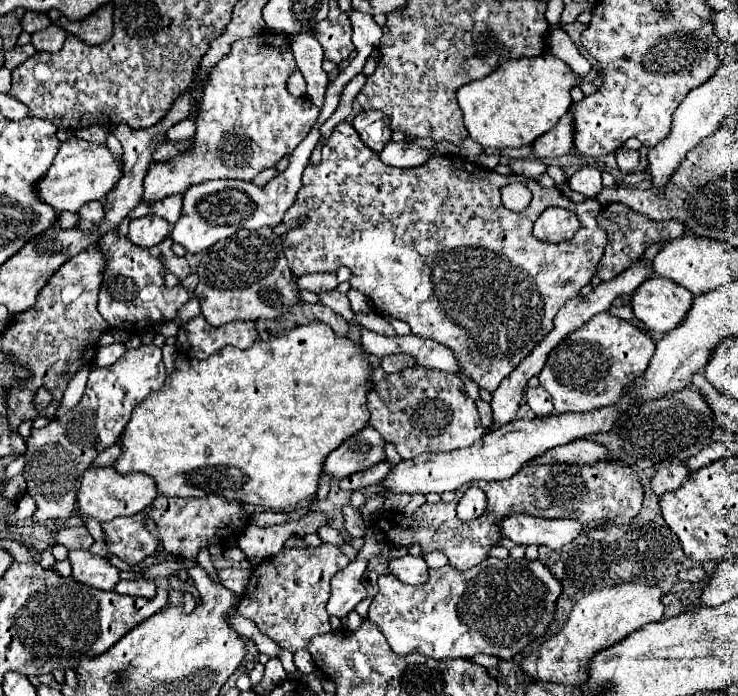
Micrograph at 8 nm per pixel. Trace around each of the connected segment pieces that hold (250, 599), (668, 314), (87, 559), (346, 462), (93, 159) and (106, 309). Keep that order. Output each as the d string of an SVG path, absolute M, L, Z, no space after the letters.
M323 544L319 548L285 546L277 556L263 560L251 574L247 590L239 604L239 614L257 624L259 632L275 640L281 648L297 652L309 646L309 640L317 634L327 634L329 614L325 604L329 600L331 578L347 568L349 558L335 546Z
M659 276L647 278L631 300L633 314L655 334L663 336L677 328L693 304L693 294L683 286Z
M71 550L69 560L73 566L73 578L101 590L113 590L119 582L119 570L103 556L95 556L89 550Z
M365 426L361 432L347 438L339 448L335 448L325 458L323 472L337 480L351 476L355 472L363 472L375 466L377 462L385 460L383 446L385 440L381 438L381 434L375 428Z
M69 138L61 142L57 156L53 158L53 164L49 166L45 178L41 178L35 184L37 196L53 206L57 212L69 210L69 212L79 212L81 206L89 200L101 200L103 196L109 194L109 190L117 184L121 178L121 162L113 158L113 154L107 150L107 146L99 144L89 144L85 140Z
M109 230L99 236L97 248L105 256L103 282L99 290L99 314L105 318L109 328L137 334L151 324L173 320L177 310L189 302L191 294L181 284L173 288L165 286L165 276L169 272L175 274L179 280L187 278L189 274L187 260L179 258L171 246L173 240L165 238L153 248L139 248L129 242L127 236L119 236L117 230Z

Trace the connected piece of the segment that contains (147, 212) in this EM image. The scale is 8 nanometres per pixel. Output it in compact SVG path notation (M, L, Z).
M171 194L171 196L165 196L163 200L157 200L157 202L151 202L151 204L139 204L131 214L129 218L141 218L141 216L161 216L165 218L167 222L175 224L179 214L181 214L181 200L183 200L183 194Z

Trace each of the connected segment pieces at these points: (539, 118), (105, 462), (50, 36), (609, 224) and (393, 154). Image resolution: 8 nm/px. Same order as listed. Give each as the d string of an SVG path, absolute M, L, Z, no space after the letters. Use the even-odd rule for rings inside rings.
M541 54L535 58L513 58L507 60L497 68L497 72L491 72L489 76L481 80L473 80L457 90L457 102L463 112L465 128L469 130L469 136L479 142L481 146L489 148L519 148L519 146L529 146L535 138L539 138L543 132L549 132L555 128L557 120L569 110L571 106L571 96L569 88L573 86L573 74L569 72L569 66L551 54Z
M115 444L115 446L111 446L111 448L107 448L107 450L103 450L103 452L93 460L93 464L91 464L91 466L97 466L97 468L111 466L111 464L113 464L113 460L117 458L117 452L119 452L117 444Z
M51 24L49 28L31 34L31 44L39 52L59 52L63 42L65 42L65 38L67 38L67 34L59 26Z
M611 202L611 204L605 204L597 216L597 222L599 226L607 232L607 246L605 246L605 254L603 258L599 260L599 278L603 282L611 282L613 278L617 278L619 274L623 274L625 270L629 270L641 256L643 252L657 244L657 242L671 242L679 236L683 236L685 232L685 226L683 224L677 224L675 220L669 220L669 222L653 222L649 220L647 216L631 210L629 206L621 204L621 202Z
M405 140L401 144L397 142L389 142L383 152L379 154L379 158L389 164L389 166L397 166L397 168L411 168L417 164L425 164L425 160L429 160L429 156L433 156L433 150L421 148L419 144Z

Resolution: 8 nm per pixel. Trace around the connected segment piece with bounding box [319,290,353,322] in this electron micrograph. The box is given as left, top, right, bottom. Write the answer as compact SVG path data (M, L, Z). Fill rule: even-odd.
M333 290L333 292L327 292L327 294L319 294L319 300L321 300L321 304L329 306L333 312L337 312L339 316L343 316L347 322L353 320L353 310L349 306L347 294L341 294L341 292Z

